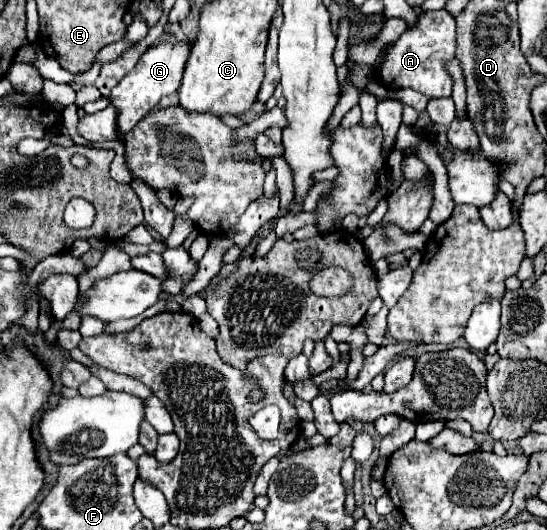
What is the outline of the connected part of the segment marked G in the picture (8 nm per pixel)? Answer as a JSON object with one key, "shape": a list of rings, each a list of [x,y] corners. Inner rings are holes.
{"shape":[[[177,38],[165,40],[153,48],[149,48],[141,60],[135,64],[135,68],[111,90],[109,100],[119,110],[119,134],[123,138],[125,132],[129,132],[149,110],[153,110],[163,96],[169,96],[177,92],[183,76],[183,66],[189,58],[189,48],[193,42],[181,42]]]}

